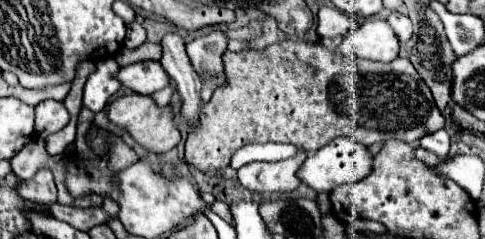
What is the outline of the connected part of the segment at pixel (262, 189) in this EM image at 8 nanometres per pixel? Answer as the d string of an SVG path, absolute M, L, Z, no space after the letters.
M299 153L293 159L277 163L247 163L237 171L237 177L243 187L253 193L291 193L299 187L295 171L303 163L307 153Z

